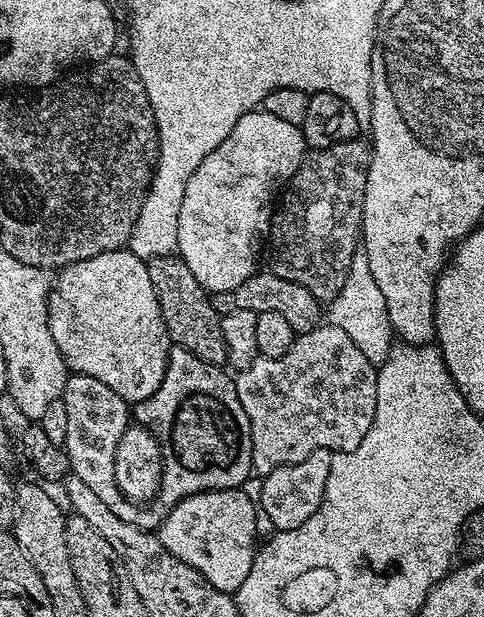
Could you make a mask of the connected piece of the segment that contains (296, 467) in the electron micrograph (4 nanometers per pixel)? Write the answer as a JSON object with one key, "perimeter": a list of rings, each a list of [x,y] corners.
{"perimeter":[[[314,450],[310,458],[302,458],[302,462],[294,462],[286,466],[278,466],[268,476],[263,477],[260,483],[260,500],[258,496],[258,508],[264,516],[273,524],[276,532],[294,530],[310,518],[322,506],[326,494],[326,482],[330,478],[330,466],[333,453],[327,450]]]}

